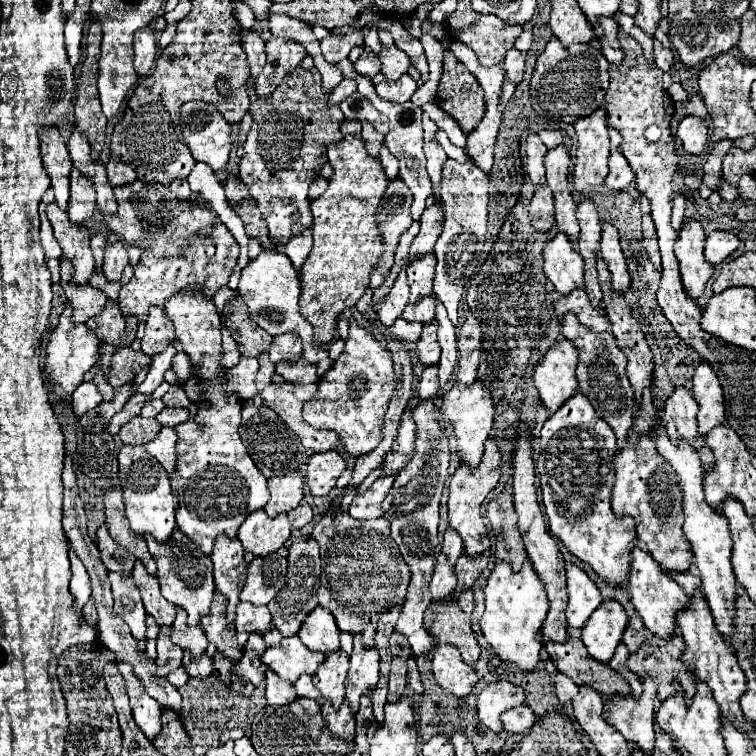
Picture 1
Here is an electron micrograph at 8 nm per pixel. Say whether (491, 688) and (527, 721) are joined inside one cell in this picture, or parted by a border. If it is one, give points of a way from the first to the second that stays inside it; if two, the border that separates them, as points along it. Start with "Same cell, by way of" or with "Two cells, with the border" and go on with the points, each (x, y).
Two cells, with the border (503, 730), (503, 725), (500, 721), (501, 714), (503, 712), (506, 712), (508, 709), (513, 709), (514, 707), (518, 707), (518, 705), (523, 704)

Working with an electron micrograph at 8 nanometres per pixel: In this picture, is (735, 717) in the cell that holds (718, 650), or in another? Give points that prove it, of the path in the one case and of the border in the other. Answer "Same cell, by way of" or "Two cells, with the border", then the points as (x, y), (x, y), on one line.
Same cell, by way of (723, 659), (727, 700), (727, 714)

